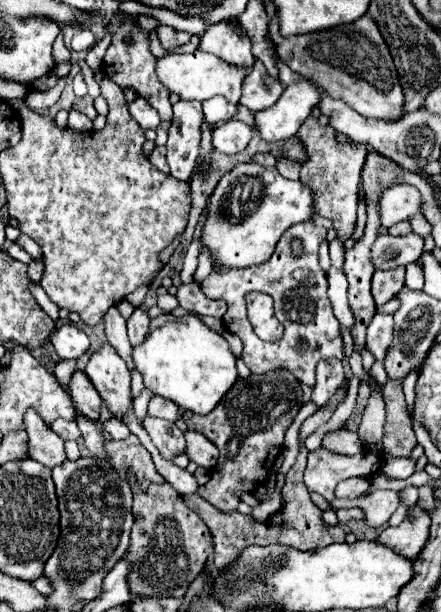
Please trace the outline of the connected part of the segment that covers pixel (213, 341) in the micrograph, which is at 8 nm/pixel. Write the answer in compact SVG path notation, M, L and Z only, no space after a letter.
M160 314L150 322L150 332L146 340L132 348L132 360L136 370L144 376L144 386L162 398L172 400L182 410L192 410L196 414L208 414L220 402L220 398L228 392L228 388L236 382L236 356L230 352L228 342L208 328L198 316L182 316L176 318L174 314Z

